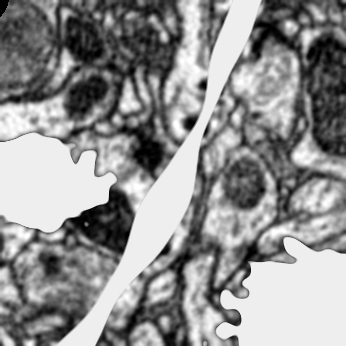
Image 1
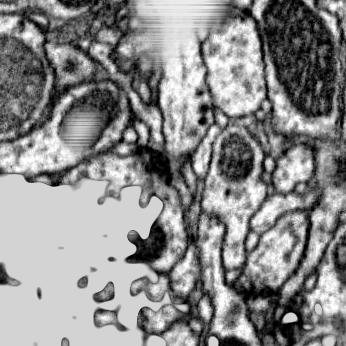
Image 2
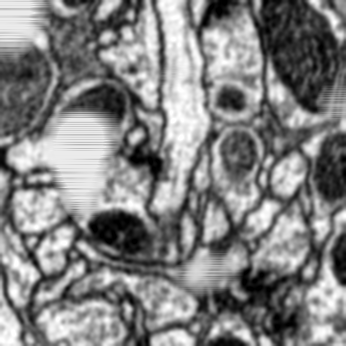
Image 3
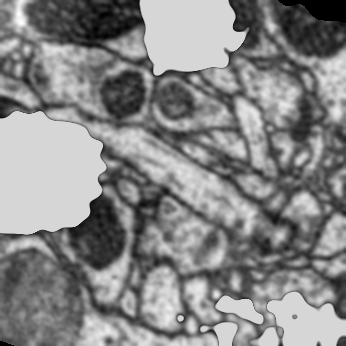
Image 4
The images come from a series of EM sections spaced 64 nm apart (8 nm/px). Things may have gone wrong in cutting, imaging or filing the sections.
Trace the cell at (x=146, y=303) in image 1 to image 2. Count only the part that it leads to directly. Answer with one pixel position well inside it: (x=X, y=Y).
(x=184, y=277)

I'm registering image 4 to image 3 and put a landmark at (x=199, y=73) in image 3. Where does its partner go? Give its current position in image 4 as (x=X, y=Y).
(x=88, y=114)

